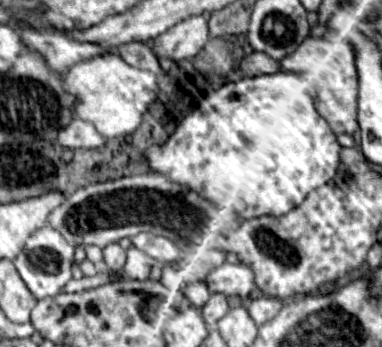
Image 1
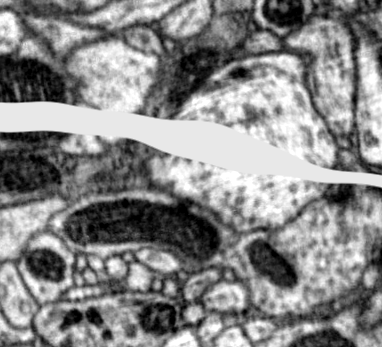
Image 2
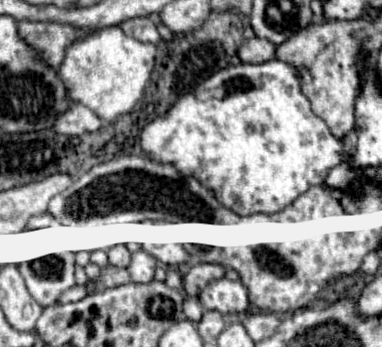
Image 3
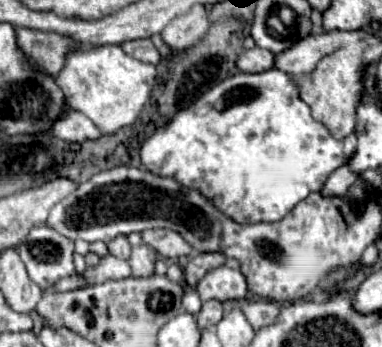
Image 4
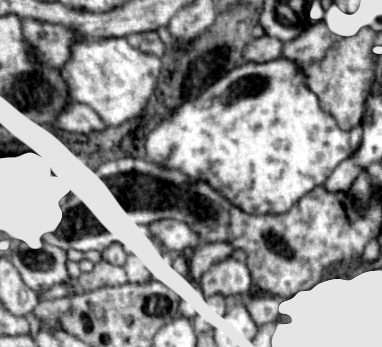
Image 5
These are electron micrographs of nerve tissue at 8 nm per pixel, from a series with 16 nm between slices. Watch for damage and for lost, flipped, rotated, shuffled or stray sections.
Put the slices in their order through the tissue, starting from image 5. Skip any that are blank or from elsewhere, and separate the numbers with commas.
5, 4, 3, 2, 1

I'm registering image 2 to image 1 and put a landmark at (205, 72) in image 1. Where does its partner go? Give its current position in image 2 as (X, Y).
(210, 50)

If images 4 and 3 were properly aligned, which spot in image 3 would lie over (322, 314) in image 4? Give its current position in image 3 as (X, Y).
(322, 321)

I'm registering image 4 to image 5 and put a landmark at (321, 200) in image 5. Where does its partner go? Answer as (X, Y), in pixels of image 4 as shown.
(316, 206)

